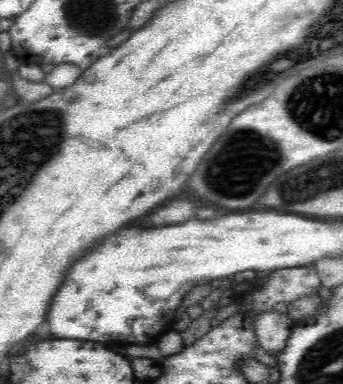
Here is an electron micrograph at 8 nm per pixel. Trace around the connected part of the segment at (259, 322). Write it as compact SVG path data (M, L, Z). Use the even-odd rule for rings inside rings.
M284 309L262 312L256 316L253 329L264 352L276 356L284 350L286 339L292 332L293 320L290 320Z

